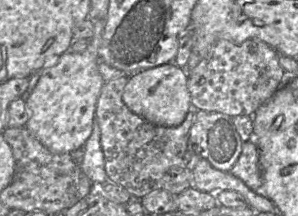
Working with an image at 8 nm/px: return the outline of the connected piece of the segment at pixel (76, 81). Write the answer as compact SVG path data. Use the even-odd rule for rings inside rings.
M95 19L92 21L94 34L92 39L89 40L88 48L82 53L67 51L60 56L56 65L44 68L38 83L26 100L29 119L25 127L46 148L54 153L70 154L79 149L85 145L93 130L97 101L105 83L98 69L98 51L102 43L106 20Z

